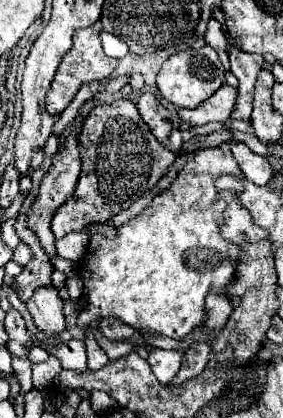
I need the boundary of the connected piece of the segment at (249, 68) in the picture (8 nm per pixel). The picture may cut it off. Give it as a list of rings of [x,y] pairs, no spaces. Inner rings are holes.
[[[224,34],[227,39],[227,45],[229,45],[229,59],[231,59],[231,71],[233,75],[239,79],[239,95],[237,95],[237,109],[233,109],[233,117],[231,119],[249,119],[251,117],[251,101],[253,101],[253,85],[255,85],[255,79],[257,79],[257,73],[265,67],[265,59],[261,55],[251,55],[251,53],[243,53],[239,49],[235,49],[231,43],[229,43],[228,35]]]

